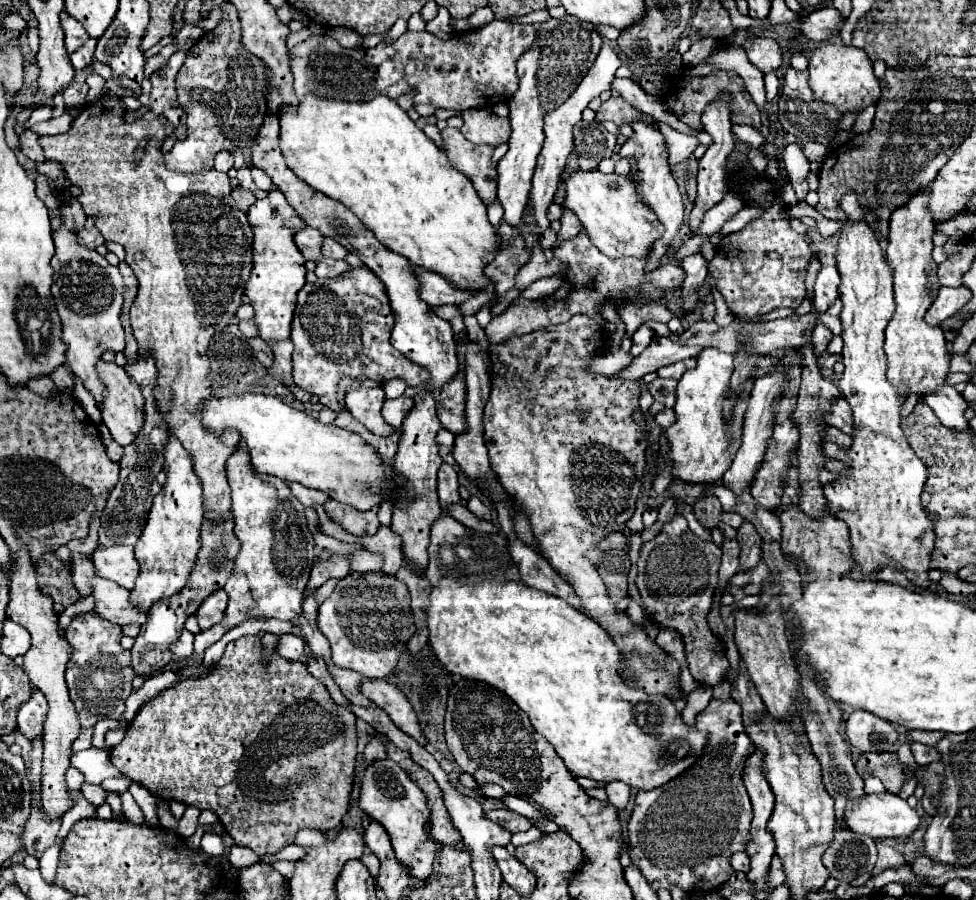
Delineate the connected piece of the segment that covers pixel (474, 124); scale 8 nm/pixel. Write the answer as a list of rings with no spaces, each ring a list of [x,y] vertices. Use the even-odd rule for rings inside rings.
[[[466,110],[462,112],[464,126],[460,128],[462,134],[474,144],[488,144],[500,146],[506,144],[510,138],[510,122],[508,118],[498,118],[490,110]]]

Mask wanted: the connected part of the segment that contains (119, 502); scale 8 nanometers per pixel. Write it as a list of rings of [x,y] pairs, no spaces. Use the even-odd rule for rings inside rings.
[[[138,358],[136,362],[130,362],[126,372],[138,382],[142,388],[142,394],[146,398],[146,424],[142,432],[136,436],[136,440],[124,448],[124,458],[120,462],[120,480],[110,492],[108,504],[102,514],[102,526],[100,526],[100,538],[98,548],[102,546],[116,546],[116,544],[130,544],[134,546],[146,526],[146,518],[152,506],[152,498],[160,492],[160,484],[156,482],[156,474],[164,466],[164,446],[168,438],[166,422],[162,414],[158,412],[156,398],[152,394],[152,388],[156,386],[156,364],[154,358]]]

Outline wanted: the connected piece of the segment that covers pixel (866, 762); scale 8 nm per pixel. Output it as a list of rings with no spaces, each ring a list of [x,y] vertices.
[[[866,752],[862,754],[858,760],[856,760],[856,770],[862,778],[868,778],[868,776],[876,776],[882,780],[884,788],[892,794],[898,794],[904,780],[912,774],[908,774],[900,762],[898,762],[898,756],[894,752]]]

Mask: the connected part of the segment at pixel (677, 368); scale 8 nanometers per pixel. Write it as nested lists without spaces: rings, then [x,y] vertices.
[[[682,360],[682,362],[676,362],[676,364],[670,364],[670,366],[664,366],[658,370],[658,376],[662,378],[672,378],[672,380],[680,380],[682,374],[690,368],[696,368],[696,360]]]

